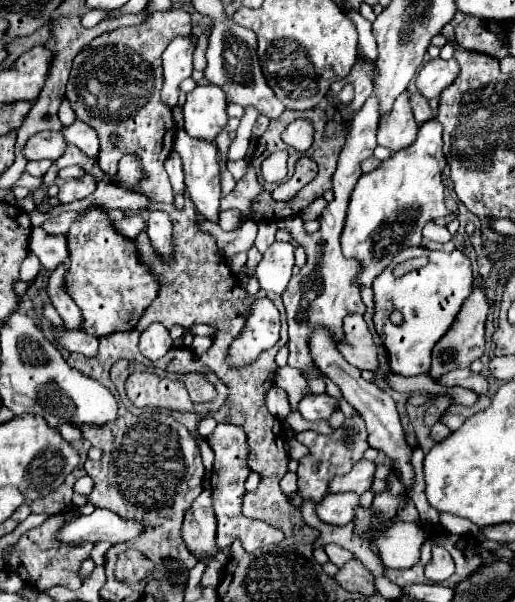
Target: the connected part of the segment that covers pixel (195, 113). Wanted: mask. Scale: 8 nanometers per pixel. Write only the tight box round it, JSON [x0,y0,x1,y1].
[183,84,229,142]

